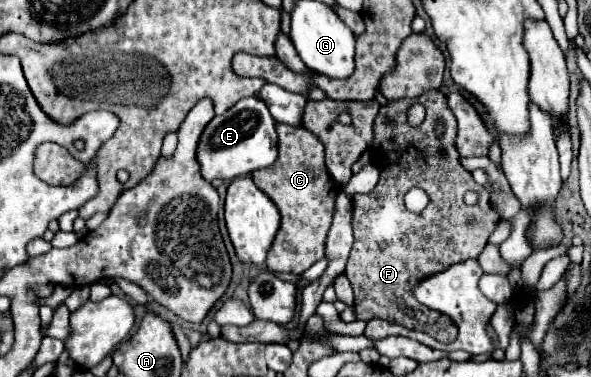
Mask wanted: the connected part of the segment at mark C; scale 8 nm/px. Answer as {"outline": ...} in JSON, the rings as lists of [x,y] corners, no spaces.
{"outline":[[[283,123],[277,125],[277,133],[279,133],[279,159],[271,167],[259,169],[253,173],[255,185],[273,199],[273,203],[279,207],[279,213],[281,213],[281,229],[267,255],[267,267],[275,273],[301,275],[315,261],[325,257],[325,241],[333,223],[335,199],[341,189],[339,185],[335,185],[335,181],[331,181],[331,175],[327,173],[327,167],[325,167],[325,147],[321,141],[317,141],[313,133],[309,133],[305,127],[293,127],[293,125],[283,125]]]}

